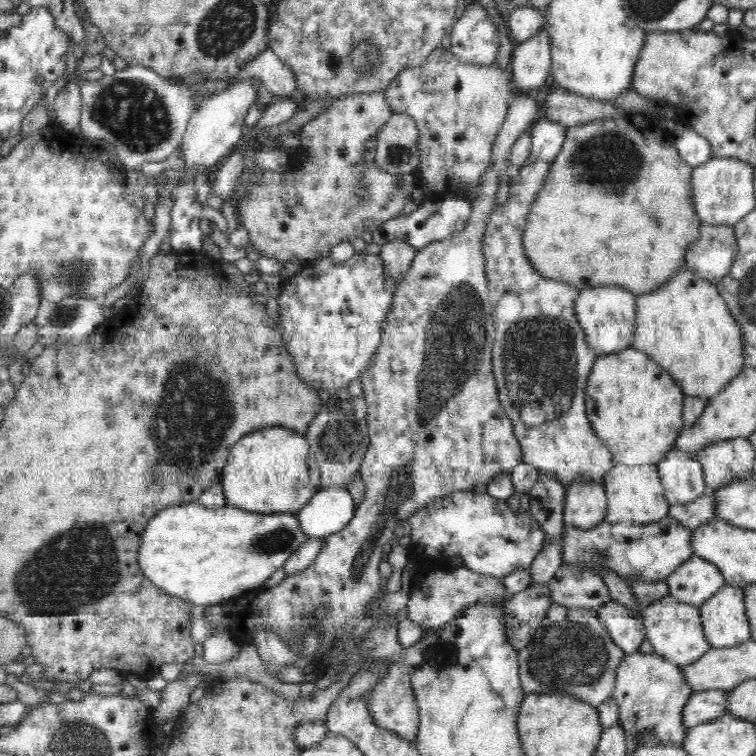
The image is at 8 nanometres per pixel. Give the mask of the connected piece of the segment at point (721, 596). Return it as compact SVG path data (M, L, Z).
M726 583L714 596L699 606L699 613L711 648L738 646L751 638L743 587Z

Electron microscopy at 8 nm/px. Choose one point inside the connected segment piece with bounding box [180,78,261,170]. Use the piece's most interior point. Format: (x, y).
(213, 131)

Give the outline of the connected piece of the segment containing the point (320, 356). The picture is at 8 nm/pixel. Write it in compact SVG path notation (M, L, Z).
M355 252L344 263L334 264L329 257L323 258L283 282L282 290L275 298L278 304L279 332L302 381L306 381L315 390L329 392L331 397L336 397L340 388L348 388L350 382L360 379L369 358L380 345L381 324L385 319L385 312L389 310L389 304L392 303L393 291L396 290L398 281L386 277L380 255Z

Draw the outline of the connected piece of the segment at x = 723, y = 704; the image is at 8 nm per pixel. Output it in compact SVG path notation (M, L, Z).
M706 690L694 692L685 708L685 726L688 729L723 717L727 713L730 692Z

